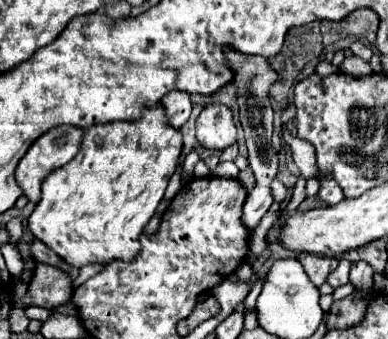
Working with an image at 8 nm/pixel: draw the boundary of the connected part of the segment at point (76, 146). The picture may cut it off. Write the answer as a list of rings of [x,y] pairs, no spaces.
[[[58,126],[50,132],[46,132],[44,136],[40,136],[32,146],[30,150],[26,152],[26,156],[20,160],[18,168],[16,168],[16,180],[20,184],[20,188],[24,190],[26,198],[30,202],[38,202],[40,200],[40,186],[42,186],[42,180],[54,172],[56,168],[62,168],[66,166],[80,150],[80,144],[82,144],[82,136],[84,136],[84,130],[82,128],[76,128],[76,126]]]

